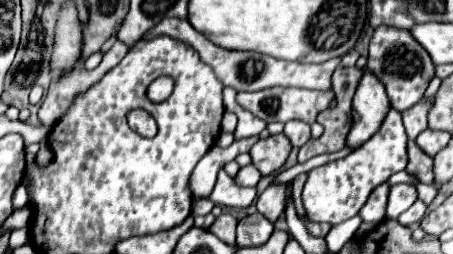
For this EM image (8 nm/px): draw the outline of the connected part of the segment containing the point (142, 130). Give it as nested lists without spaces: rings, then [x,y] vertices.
[[[136,109],[136,111],[128,111],[128,123],[130,127],[140,133],[142,137],[154,137],[158,133],[158,127],[156,127],[156,121],[152,119],[150,113],[142,111],[142,109]]]

